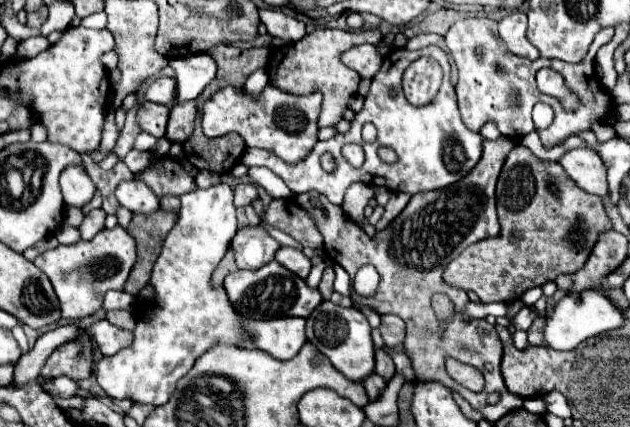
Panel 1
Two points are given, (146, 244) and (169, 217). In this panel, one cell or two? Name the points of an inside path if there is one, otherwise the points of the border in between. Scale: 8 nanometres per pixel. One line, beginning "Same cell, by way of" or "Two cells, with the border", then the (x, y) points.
Same cell, by way of (155, 231)

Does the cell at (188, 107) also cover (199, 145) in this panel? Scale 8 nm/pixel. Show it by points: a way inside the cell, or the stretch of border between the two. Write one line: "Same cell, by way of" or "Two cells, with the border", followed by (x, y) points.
Two cells, with the border (182, 143), (185, 142), (185, 140), (189, 138), (189, 136), (193, 133), (194, 123), (197, 116)

